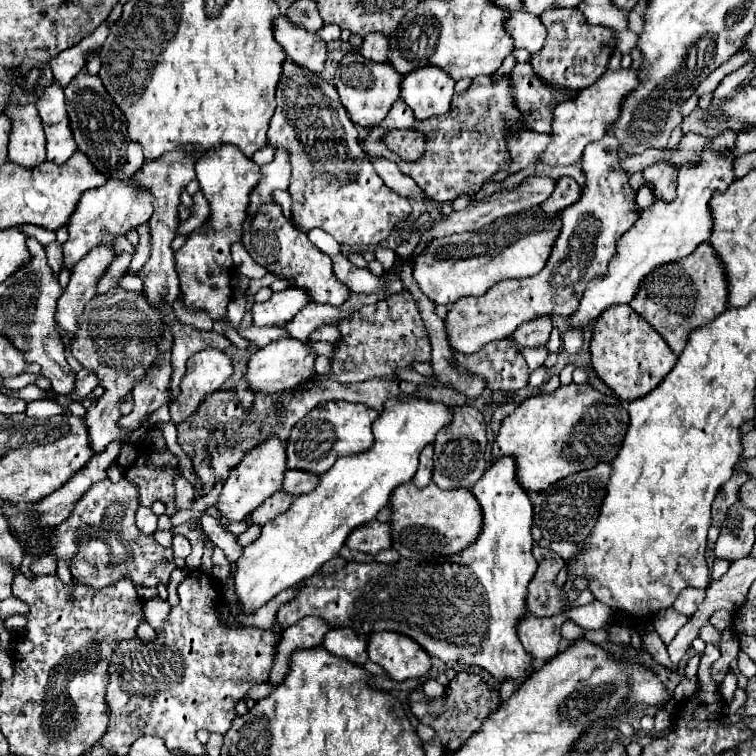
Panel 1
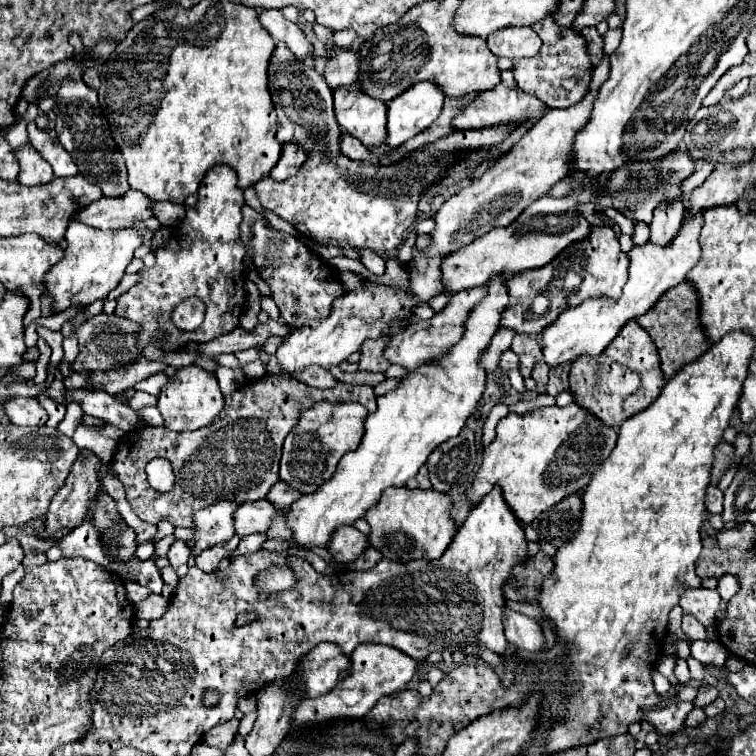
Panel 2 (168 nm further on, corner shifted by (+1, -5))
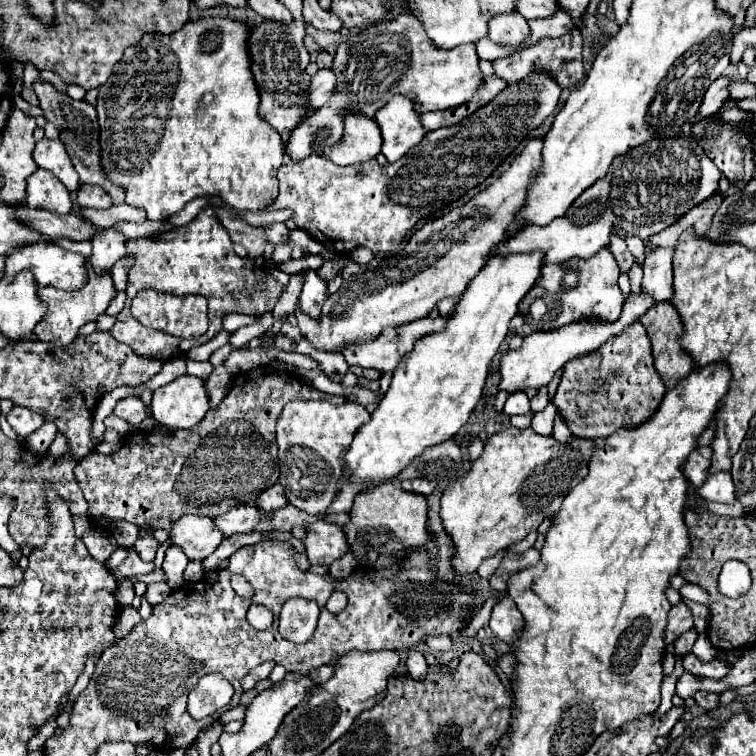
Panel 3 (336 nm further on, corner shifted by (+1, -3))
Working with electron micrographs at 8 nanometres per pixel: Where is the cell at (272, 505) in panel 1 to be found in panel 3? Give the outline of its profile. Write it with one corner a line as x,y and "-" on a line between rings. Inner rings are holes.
236,505
228,513
218,515
216,527
222,531
224,537
232,533
252,533
262,519
262,511
256,505

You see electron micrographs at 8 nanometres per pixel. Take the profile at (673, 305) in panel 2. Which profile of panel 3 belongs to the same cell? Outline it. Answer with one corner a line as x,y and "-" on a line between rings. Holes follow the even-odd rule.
664,301
662,305
650,307
638,321
646,327
646,333
652,341
654,367
656,367
658,375
662,377
662,381
666,383
666,389
672,389
680,379
684,379
694,369
694,359
690,359
690,355
680,345
680,337
684,333
684,323
682,323
676,307
670,301

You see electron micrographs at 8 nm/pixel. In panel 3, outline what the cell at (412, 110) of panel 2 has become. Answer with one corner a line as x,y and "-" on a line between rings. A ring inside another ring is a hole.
402,95
378,109
374,119
382,129
382,153
390,163
398,161
426,135
426,129
420,125
420,115
414,113
414,103

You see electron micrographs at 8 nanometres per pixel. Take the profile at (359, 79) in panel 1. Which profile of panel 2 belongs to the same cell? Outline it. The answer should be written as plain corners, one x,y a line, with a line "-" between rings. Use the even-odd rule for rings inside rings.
358,85
334,91
334,113
342,129
366,147
380,147
386,139
386,103
370,99

